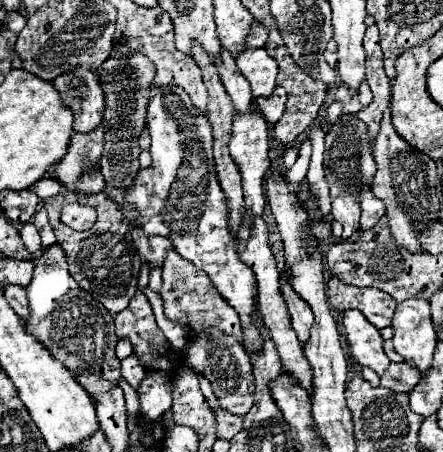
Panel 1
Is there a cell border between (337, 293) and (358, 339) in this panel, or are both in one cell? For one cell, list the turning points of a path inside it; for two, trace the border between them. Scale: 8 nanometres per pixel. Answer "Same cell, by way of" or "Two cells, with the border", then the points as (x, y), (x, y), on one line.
Two cells, with the border (340, 315), (347, 310), (360, 310), (365, 315), (365, 318), (380, 331)

